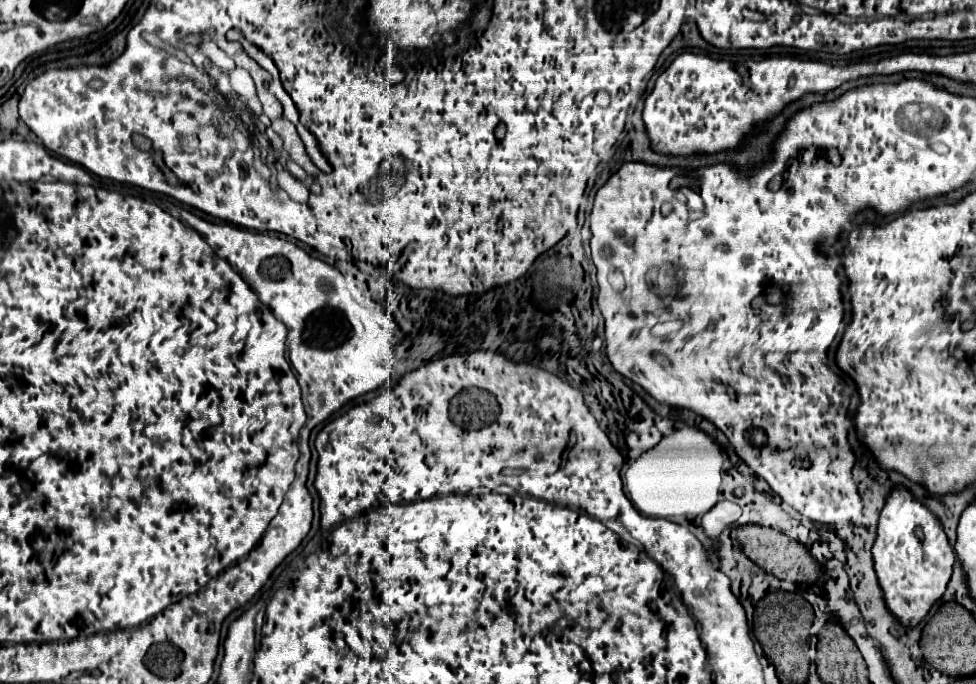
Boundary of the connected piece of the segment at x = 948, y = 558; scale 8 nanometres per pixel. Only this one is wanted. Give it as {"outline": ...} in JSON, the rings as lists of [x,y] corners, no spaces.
{"outline":[[[896,485],[886,499],[872,555],[886,605],[904,625],[916,625],[944,595],[956,561],[940,519],[904,485]]]}

